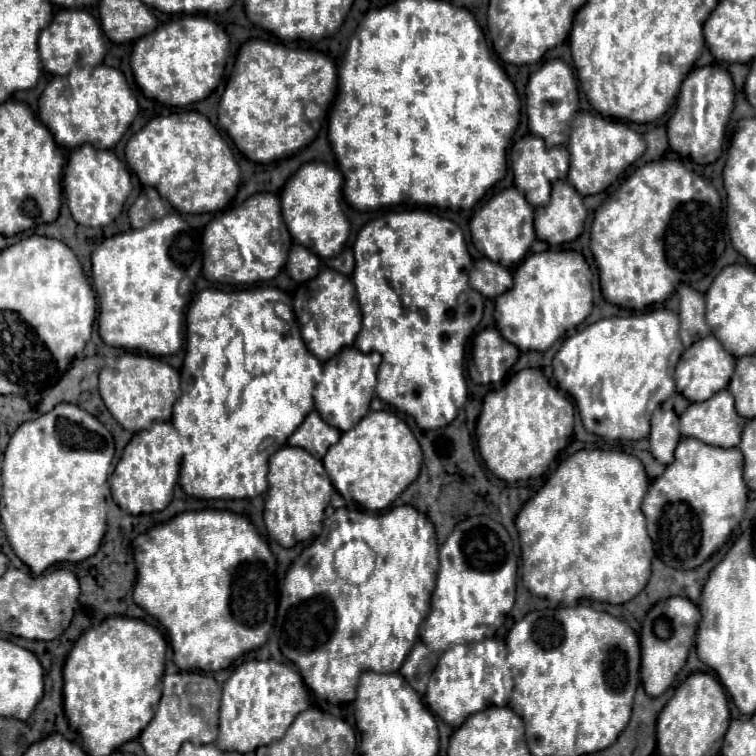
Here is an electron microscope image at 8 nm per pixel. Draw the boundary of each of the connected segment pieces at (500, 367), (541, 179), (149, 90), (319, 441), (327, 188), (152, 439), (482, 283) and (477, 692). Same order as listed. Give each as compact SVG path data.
M486 328L476 334L472 362L468 374L476 384L498 384L516 364L520 350L502 338L496 328Z
M524 136L512 146L510 166L514 172L516 188L526 196L532 206L546 206L550 202L550 192L556 180L566 180L568 174L568 150L564 146L548 148L546 142L538 136Z
M182 16L158 26L154 34L136 40L130 66L146 98L166 106L188 106L210 96L222 80L228 46L228 34L214 20L206 16Z
M312 410L306 420L296 428L296 432L288 438L290 446L304 448L314 458L322 460L330 446L334 446L340 440L340 430L334 430L332 426L326 426L322 418L318 418L318 412Z
M308 162L286 182L280 194L282 216L294 242L314 250L320 258L336 256L348 238L348 220L340 208L342 172L322 162Z
M154 422L150 430L134 434L122 452L114 474L110 476L114 502L128 514L152 514L164 510L172 500L174 484L180 472L180 462L180 436L174 430L172 422Z
M480 258L474 262L474 268L470 272L470 286L486 298L496 298L510 290L512 274L508 268L490 262L488 258Z
M486 638L484 642L454 644L438 660L438 666L428 682L424 702L446 724L458 728L470 714L476 714L488 706L506 706L514 688L512 670L506 664L506 644L498 638Z

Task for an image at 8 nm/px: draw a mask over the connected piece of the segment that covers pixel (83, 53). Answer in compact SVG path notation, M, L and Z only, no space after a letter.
M83 8L62 9L52 20L48 28L42 30L38 38L38 50L42 58L42 66L56 76L66 76L72 68L82 66L98 66L104 60L106 46L104 46L104 34L100 24L94 20L94 16Z

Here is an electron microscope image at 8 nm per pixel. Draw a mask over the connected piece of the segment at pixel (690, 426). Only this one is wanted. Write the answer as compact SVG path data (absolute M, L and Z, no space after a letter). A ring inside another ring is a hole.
M720 390L706 402L694 402L680 416L680 434L718 448L736 448L746 420L736 414L734 398Z

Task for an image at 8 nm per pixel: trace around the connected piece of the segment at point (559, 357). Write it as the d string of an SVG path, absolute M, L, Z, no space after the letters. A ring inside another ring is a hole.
M658 308L658 310L635 312L630 316L612 316L612 318L604 318L604 320L598 320L590 326L586 326L584 330L576 332L574 336L568 336L564 340L564 344L560 346L560 350L556 352L554 356L554 362L552 362L552 368L554 368L554 378L558 382L558 386L568 392L574 402L576 402L576 408L580 412L580 418L582 418L582 424L588 432L596 434L596 436L602 436L602 438L610 438L610 440L642 440L648 436L650 432L650 416L652 412L664 402L668 400L672 394L674 394L674 368L678 364L678 358L682 354L684 346L680 342L680 336L678 336L678 314L674 314L672 310L666 310L666 308Z

